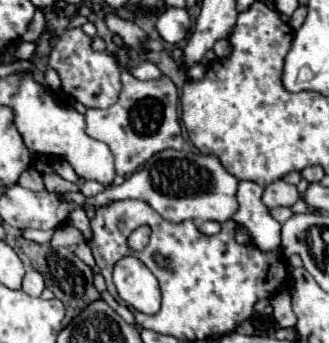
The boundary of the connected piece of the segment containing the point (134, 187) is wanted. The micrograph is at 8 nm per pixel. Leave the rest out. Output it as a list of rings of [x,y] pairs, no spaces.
[[[165,149],[151,157],[141,169],[137,169],[131,177],[125,179],[123,185],[109,185],[103,193],[95,197],[83,197],[83,193],[63,193],[63,201],[71,201],[75,205],[109,205],[119,199],[141,199],[151,209],[155,209],[165,221],[181,223],[185,219],[201,219],[201,221],[219,221],[225,223],[233,217],[237,209],[235,201],[237,177],[227,173],[217,157],[201,155],[197,149]]]

